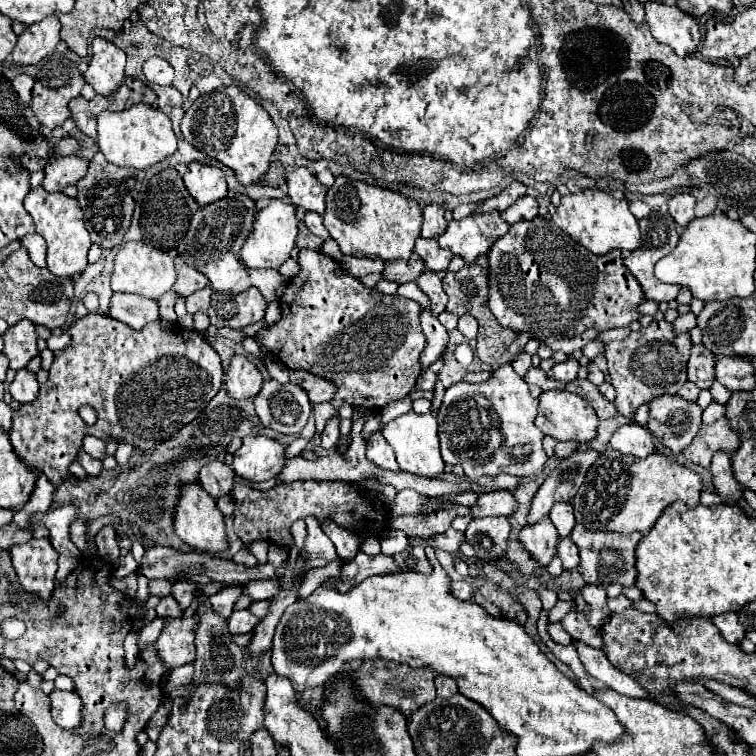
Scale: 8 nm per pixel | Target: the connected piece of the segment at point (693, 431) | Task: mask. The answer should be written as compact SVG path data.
M661 396L649 402L651 434L673 454L685 450L701 428L701 408L679 396Z

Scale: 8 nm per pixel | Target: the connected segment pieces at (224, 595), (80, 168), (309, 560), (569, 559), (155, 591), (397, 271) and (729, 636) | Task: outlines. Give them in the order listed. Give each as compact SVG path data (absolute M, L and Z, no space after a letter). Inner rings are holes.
M231 584L231 586L225 586L219 594L211 596L211 606L213 610L217 610L219 616L223 616L225 620L231 616L233 612L233 606L237 602L237 598L243 594L243 586L237 586L237 584Z
M61 156L47 162L43 172L45 172L43 188L47 192L63 192L65 186L75 184L79 178L85 176L87 160L79 156Z
M307 518L307 538L305 538L305 546L301 548L299 556L305 560L307 568L323 568L329 562L337 560L337 552L335 552L335 544L323 534L323 530L319 528L319 522L315 518Z
M563 538L557 546L557 556L563 562L563 570L575 570L579 566L579 550L571 538Z
M149 580L149 594L151 596L159 596L159 598L163 598L163 596L167 596L171 592L171 582L169 580Z
M411 256L409 260L389 260L385 264L381 276L385 280L397 282L397 284L405 284L405 282L417 280L423 272L425 272L423 260L419 260L417 256Z
M725 612L725 614L713 616L711 620L713 620L713 624L719 628L721 636L723 636L729 644L739 644L739 642L745 638L745 628L739 624L735 612Z

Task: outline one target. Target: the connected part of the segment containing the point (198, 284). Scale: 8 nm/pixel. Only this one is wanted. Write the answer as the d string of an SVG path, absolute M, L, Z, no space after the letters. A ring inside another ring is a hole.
M181 256L175 258L175 270L177 270L177 280L175 280L173 292L177 296L187 298L189 294L193 294L193 292L197 292L197 290L207 286L207 278L203 274L199 274L195 268L187 266Z

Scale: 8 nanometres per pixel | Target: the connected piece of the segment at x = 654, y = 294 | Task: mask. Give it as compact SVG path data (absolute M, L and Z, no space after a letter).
M653 212L649 218L639 220L639 226L641 226L641 242L643 242L643 246L639 246L637 250L629 252L629 254L625 256L623 262L625 262L627 270L633 274L633 278L639 282L639 286L643 288L645 298L655 300L655 302L663 302L663 300L665 300L665 302L671 302L671 300L677 298L677 294L679 294L679 286L659 282L659 280L655 278L655 274L653 274L653 268L655 268L655 264L657 264L663 256L667 256L667 254L677 246L677 242L679 242L677 224L671 220L669 214Z

